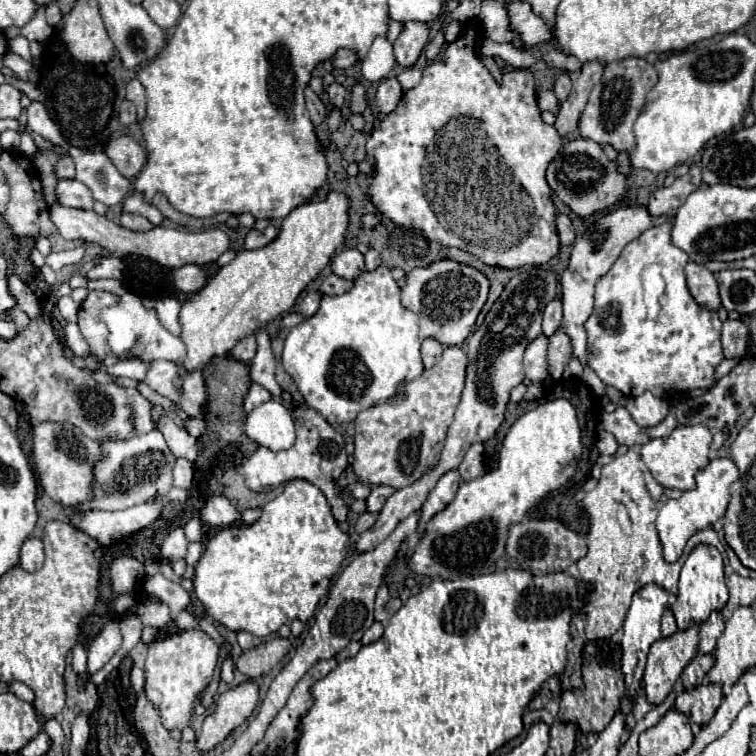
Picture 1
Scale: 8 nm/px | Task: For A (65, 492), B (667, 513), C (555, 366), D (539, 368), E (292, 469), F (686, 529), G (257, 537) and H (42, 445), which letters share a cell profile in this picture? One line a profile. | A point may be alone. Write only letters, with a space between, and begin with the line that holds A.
A H
B F
C
D
E
G

